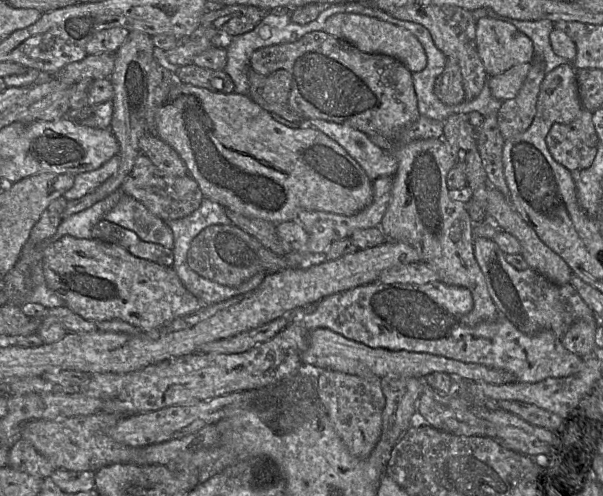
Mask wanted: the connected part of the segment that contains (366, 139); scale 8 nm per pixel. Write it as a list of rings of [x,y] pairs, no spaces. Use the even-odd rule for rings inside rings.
[[[321,119],[307,120],[308,126],[336,141],[363,168],[373,182],[382,176],[394,176],[398,161],[394,152],[374,144],[369,135],[350,126]]]

